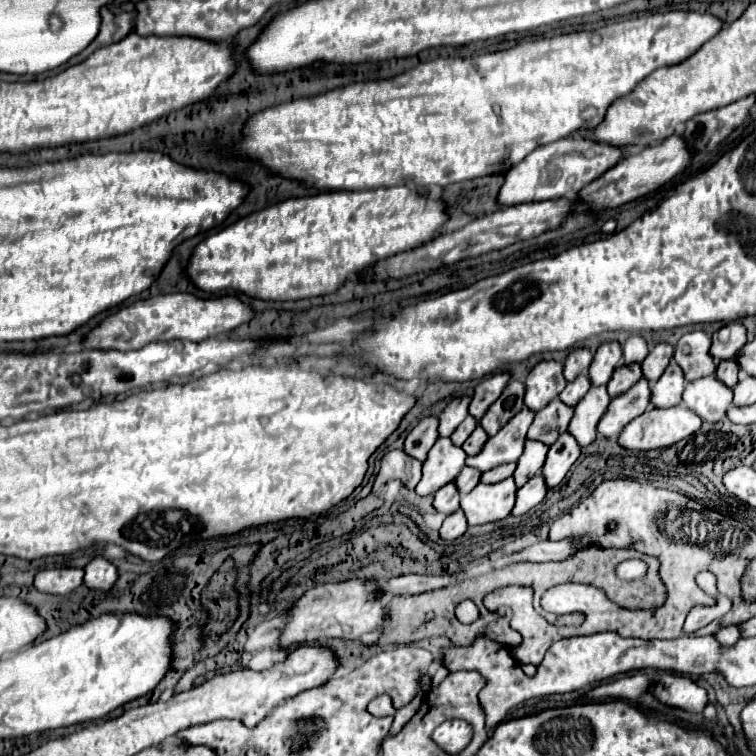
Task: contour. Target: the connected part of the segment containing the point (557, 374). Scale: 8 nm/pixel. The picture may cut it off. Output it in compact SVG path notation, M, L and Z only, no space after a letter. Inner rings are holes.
M539 362L527 376L525 406L533 412L545 408L553 398L557 398L565 388L563 364L561 362Z

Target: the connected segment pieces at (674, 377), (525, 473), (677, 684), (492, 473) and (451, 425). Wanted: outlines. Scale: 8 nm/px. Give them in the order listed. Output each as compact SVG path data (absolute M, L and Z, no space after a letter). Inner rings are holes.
M671 360L667 370L661 374L661 378L655 382L651 390L651 404L655 408L673 408L681 402L683 390L685 390L683 370L675 364L675 360Z
M527 440L525 442L525 450L517 462L517 470L513 474L515 478L515 484L521 488L535 472L541 470L543 462L545 462L545 454L547 454L547 446L543 446L541 442L535 442L535 440Z
M665 674L661 678L655 678L651 692L659 702L669 706L679 706L689 712L703 712L703 708L709 702L707 692L687 676Z
M503 464L503 466L497 466L497 468L491 468L489 472L483 472L481 474L481 482L483 484L495 484L495 482L501 482L505 478L509 478L515 470L515 464Z
M459 396L455 400L451 400L447 404L447 408L443 410L443 414L439 416L439 436L445 438L445 436L451 436L453 430L467 418L467 408L469 408L469 402L471 398L467 396Z

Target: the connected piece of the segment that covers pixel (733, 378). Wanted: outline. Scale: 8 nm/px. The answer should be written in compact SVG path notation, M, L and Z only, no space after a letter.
M723 360L717 366L717 378L727 384L729 388L733 388L737 384L737 372L739 372L739 364L735 360Z

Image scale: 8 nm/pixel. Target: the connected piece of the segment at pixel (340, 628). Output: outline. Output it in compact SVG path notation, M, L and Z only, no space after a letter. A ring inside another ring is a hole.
M353 578L347 582L321 584L307 590L287 612L289 620L281 628L279 646L287 650L293 646L301 646L305 642L313 644L323 638L355 640L361 638L365 632L377 630L385 622L385 598L379 598L373 586L373 582Z

